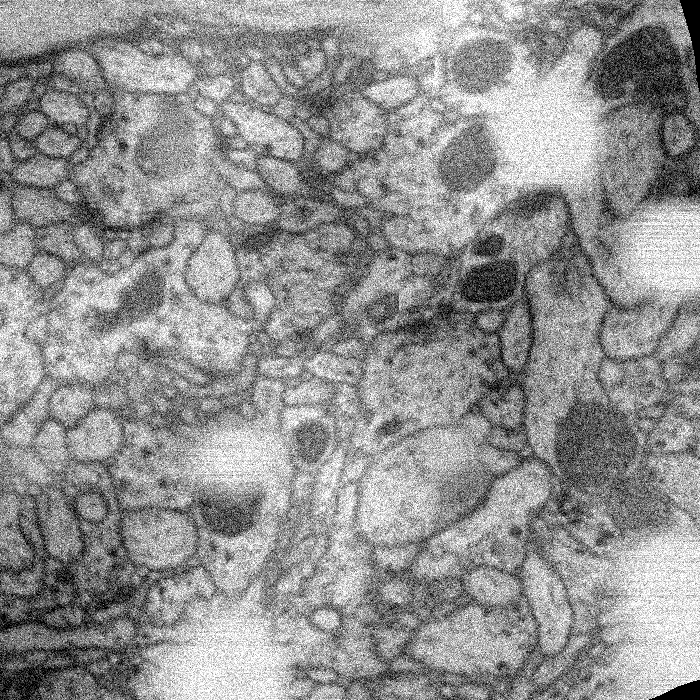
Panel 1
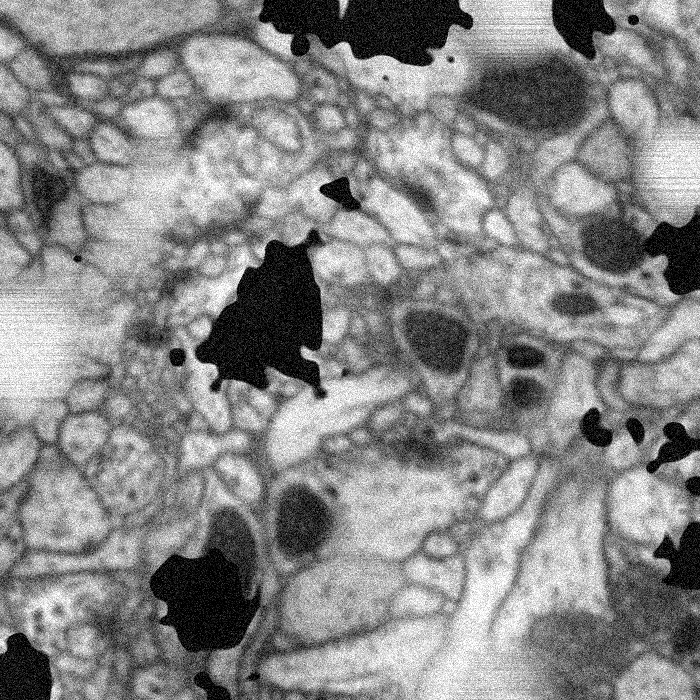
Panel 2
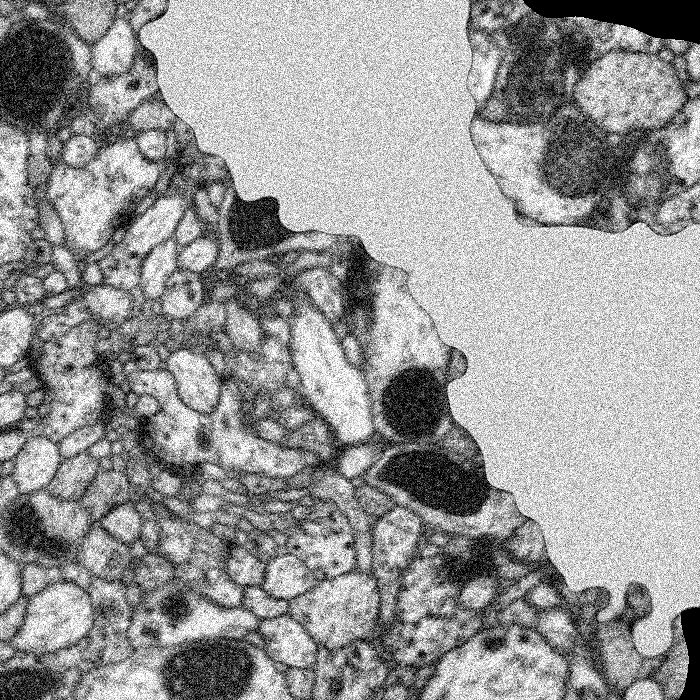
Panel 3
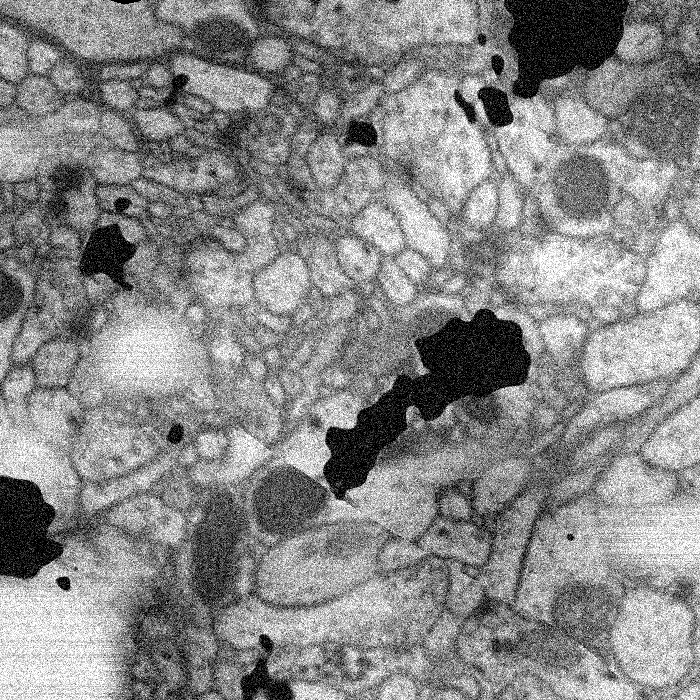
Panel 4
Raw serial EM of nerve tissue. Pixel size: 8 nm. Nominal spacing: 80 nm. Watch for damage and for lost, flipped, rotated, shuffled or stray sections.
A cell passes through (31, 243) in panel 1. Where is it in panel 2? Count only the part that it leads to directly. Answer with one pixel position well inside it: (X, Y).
(61, 266)

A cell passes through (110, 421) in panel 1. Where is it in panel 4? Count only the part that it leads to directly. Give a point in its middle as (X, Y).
(56, 414)

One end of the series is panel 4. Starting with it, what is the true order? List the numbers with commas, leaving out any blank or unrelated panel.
4, 3, 2, 1

